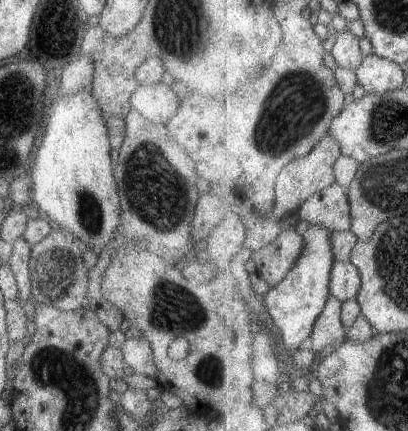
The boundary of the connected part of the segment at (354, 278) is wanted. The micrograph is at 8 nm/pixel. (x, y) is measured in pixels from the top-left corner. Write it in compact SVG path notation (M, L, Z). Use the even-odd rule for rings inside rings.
M352 261L337 262L334 265L331 289L336 298L344 302L358 298L363 284L362 270Z

